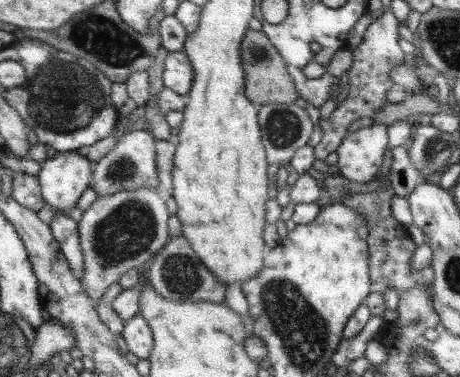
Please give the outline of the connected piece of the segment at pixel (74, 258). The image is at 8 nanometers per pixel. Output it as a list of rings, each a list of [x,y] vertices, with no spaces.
[[[53,209],[52,212],[53,219],[49,225],[53,237],[60,243],[62,254],[69,262],[73,275],[80,281],[83,278],[85,266],[83,265],[83,252],[79,241],[77,223],[66,216],[67,210]]]

